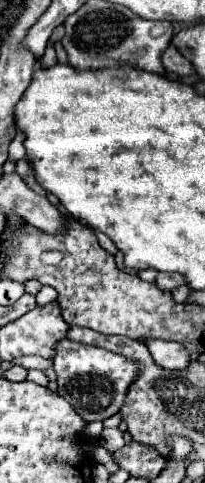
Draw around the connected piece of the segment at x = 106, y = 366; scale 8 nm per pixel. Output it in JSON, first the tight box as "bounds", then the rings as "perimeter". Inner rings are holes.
{"bounds":[54,338,140,420],"perimeter":[[[62,338],[54,346],[54,370],[58,374],[58,392],[74,406],[74,410],[86,420],[106,420],[120,412],[126,402],[126,394],[140,374],[140,366],[134,360],[128,360],[122,354],[88,346]]]}

